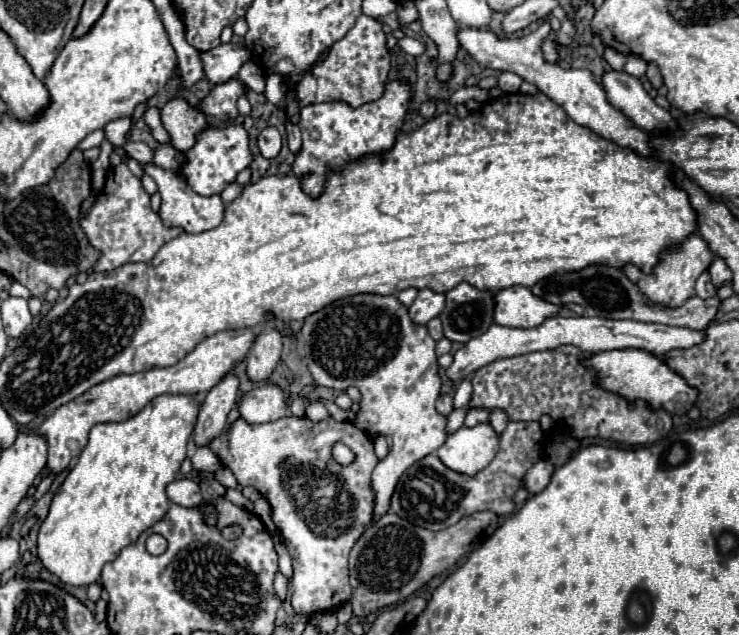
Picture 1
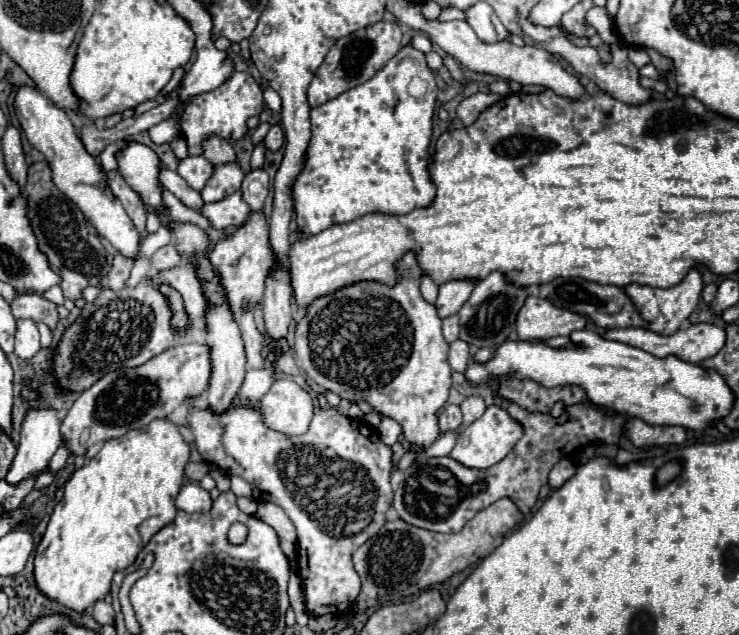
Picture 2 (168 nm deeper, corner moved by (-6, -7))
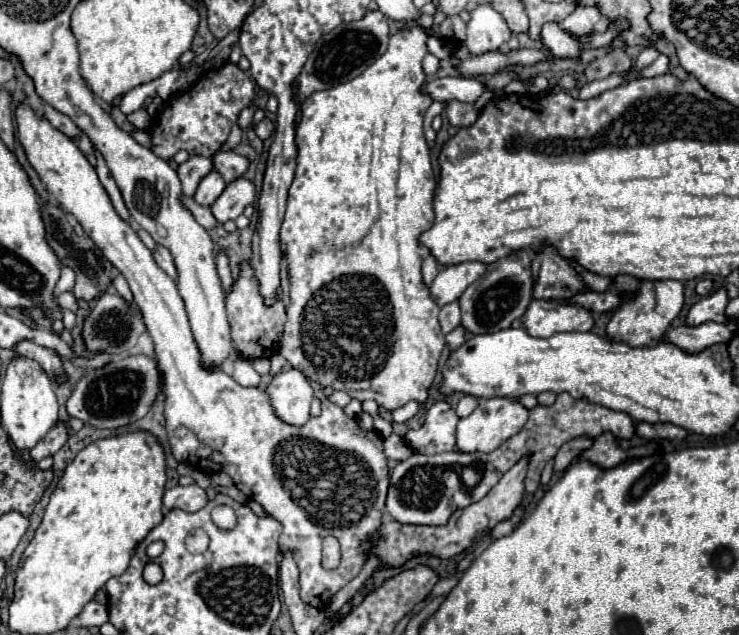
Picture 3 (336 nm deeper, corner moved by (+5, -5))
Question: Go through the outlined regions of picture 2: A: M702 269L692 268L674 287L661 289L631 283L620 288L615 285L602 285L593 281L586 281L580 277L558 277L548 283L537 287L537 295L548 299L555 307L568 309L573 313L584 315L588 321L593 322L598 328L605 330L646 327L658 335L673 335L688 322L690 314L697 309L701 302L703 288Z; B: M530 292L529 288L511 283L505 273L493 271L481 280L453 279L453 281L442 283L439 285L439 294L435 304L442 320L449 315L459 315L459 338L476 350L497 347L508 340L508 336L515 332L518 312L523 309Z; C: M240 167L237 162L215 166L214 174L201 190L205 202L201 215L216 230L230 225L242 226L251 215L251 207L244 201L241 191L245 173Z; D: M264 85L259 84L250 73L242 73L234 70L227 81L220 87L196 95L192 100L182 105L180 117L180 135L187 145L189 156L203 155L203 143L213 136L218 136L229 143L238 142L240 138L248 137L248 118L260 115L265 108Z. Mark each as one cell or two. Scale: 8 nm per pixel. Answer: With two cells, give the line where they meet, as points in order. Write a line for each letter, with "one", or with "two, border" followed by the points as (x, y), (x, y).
A: two, border (623, 288), (623, 292), (632, 301), (646, 326)
B: two, border (479, 280), (457, 311), (458, 313)
C: two, border (240, 190), (236, 190), (215, 202), (205, 203)
D: one

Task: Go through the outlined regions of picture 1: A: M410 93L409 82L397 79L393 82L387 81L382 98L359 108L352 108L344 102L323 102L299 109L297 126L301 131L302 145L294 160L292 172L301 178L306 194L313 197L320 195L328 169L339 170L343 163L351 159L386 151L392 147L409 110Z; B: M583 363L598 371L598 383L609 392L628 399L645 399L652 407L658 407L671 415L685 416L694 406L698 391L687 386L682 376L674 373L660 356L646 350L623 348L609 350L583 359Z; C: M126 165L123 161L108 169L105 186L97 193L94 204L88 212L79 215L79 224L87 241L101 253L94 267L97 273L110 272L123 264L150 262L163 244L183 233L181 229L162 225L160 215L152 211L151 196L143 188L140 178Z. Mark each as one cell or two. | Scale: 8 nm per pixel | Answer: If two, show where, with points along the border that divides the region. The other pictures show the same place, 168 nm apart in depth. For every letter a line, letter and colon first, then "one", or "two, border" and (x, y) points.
A: one
B: one
C: one

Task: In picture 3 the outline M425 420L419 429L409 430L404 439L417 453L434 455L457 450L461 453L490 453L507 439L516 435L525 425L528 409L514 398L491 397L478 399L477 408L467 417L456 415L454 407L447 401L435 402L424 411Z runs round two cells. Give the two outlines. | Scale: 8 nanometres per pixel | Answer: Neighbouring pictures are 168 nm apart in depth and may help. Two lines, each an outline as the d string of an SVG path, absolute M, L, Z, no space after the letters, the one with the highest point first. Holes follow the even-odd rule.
M491 397L478 399L477 408L467 417L459 419L456 425L456 450L461 453L490 453L507 439L516 435L525 425L528 409L514 398Z
M447 401L435 402L429 409L424 411L425 420L419 429L409 430L404 439L409 443L410 447L417 453L424 455L434 455L456 450L456 425L460 417L456 415L454 407Z

